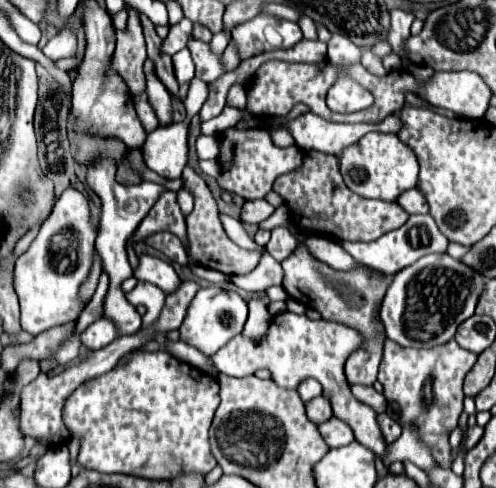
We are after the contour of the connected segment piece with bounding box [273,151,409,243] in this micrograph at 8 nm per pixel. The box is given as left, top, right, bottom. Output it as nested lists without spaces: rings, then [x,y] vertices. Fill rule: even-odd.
[[[305,151],[303,165],[291,173],[285,173],[275,179],[273,191],[283,197],[283,203],[289,207],[291,223],[305,235],[321,235],[335,241],[375,241],[381,235],[401,227],[409,213],[397,203],[363,199],[353,193],[339,173],[339,159],[335,155]]]

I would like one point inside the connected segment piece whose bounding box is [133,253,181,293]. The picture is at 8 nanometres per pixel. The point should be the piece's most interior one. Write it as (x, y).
(152, 269)

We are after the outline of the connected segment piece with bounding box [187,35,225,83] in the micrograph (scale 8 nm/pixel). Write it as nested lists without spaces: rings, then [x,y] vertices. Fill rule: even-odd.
[[[189,35],[187,49],[191,51],[197,79],[203,79],[205,83],[213,83],[217,77],[221,77],[225,73],[223,65],[221,65],[221,57],[213,55],[205,41],[195,39],[193,35]]]

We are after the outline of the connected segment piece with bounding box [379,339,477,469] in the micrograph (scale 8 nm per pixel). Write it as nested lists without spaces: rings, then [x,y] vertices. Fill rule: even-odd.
[[[391,339],[383,343],[383,359],[379,367],[379,383],[387,401],[399,405],[399,425],[413,425],[421,443],[429,447],[437,467],[451,467],[449,433],[457,427],[463,411],[463,379],[475,365],[477,355],[461,349],[455,339],[429,349],[405,349]]]

